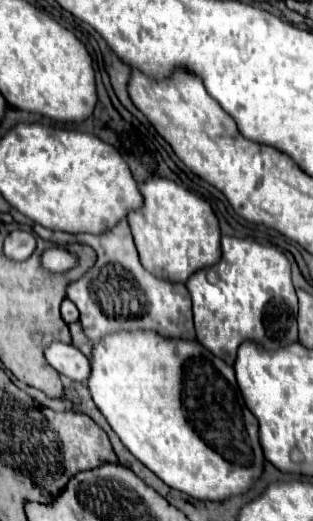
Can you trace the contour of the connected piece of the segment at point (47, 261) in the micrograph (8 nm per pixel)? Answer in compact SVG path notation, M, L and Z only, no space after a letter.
M48 250L42 256L42 264L50 272L66 272L76 264L76 256L70 256L70 252L64 250L64 256L60 256L56 250Z

